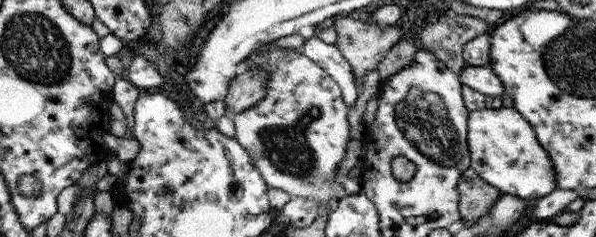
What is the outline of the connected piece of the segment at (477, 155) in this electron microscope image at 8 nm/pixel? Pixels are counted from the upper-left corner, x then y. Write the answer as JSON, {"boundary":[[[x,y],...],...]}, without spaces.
{"boundary":[[[514,107],[483,108],[468,114],[468,149],[470,167],[487,183],[498,188],[502,194],[522,199],[539,199],[556,189],[556,172],[548,152],[539,144],[534,128]]]}

